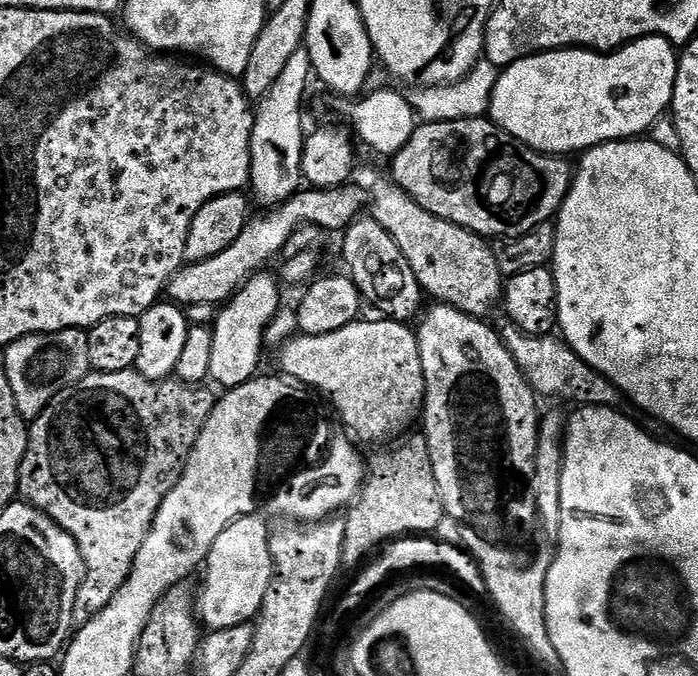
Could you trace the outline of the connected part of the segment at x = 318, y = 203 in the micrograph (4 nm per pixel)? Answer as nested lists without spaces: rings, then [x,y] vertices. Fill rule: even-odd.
[[[341,186],[339,188],[313,188],[301,190],[290,197],[284,204],[269,207],[261,216],[253,215],[248,224],[222,250],[222,254],[214,254],[214,258],[185,263],[178,269],[174,278],[168,283],[166,296],[171,303],[181,306],[199,306],[202,302],[220,306],[232,299],[240,287],[257,272],[267,269],[268,263],[287,249],[291,238],[302,228],[313,227],[325,232],[343,233],[355,220],[361,219],[366,208],[366,195],[360,187]]]

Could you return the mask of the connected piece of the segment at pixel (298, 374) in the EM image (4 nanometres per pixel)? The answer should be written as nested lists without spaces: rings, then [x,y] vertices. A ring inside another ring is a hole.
[[[358,319],[350,326],[342,326],[342,330],[334,330],[334,334],[296,334],[280,352],[279,371],[289,381],[305,389],[315,390],[321,397],[327,398],[331,407],[340,411],[341,422],[353,432],[351,435],[357,441],[365,440],[368,444],[384,446],[403,437],[411,429],[408,427],[415,420],[417,423],[421,419],[426,403],[426,378],[422,370],[422,354],[418,350],[416,332],[408,329],[411,327],[407,323],[399,320],[375,319]]]

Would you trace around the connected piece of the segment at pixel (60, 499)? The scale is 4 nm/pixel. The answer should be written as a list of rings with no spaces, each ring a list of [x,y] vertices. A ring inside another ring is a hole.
[[[131,368],[121,372],[93,371],[86,378],[82,378],[82,382],[62,390],[62,394],[55,396],[50,402],[50,406],[46,406],[46,410],[42,410],[39,418],[31,421],[28,429],[26,454],[22,458],[20,467],[18,496],[21,501],[33,504],[38,510],[45,512],[57,526],[66,530],[66,534],[70,534],[70,538],[74,538],[74,542],[78,542],[78,550],[84,559],[84,580],[80,584],[76,599],[74,620],[77,625],[85,624],[90,618],[94,618],[94,614],[102,611],[110,602],[110,598],[114,598],[114,594],[118,594],[122,582],[126,582],[126,578],[134,566],[134,558],[138,554],[138,550],[142,550],[142,544],[146,542],[146,538],[150,534],[152,523],[162,506],[164,496],[170,494],[170,490],[174,490],[174,486],[180,481],[180,475],[184,473],[184,467],[194,450],[194,444],[198,442],[198,436],[202,434],[202,426],[206,426],[217,399],[217,393],[212,393],[208,386],[189,386],[183,380],[175,378],[147,380],[141,372]]]

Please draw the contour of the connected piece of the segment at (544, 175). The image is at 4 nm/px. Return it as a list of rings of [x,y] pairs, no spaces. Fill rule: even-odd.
[[[491,118],[434,122],[433,124],[421,123],[413,131],[413,136],[406,142],[406,146],[402,146],[391,157],[390,179],[418,206],[446,222],[456,224],[460,220],[478,220],[478,202],[472,196],[474,190],[460,188],[456,184],[458,182],[456,174],[452,174],[452,170],[456,170],[456,168],[450,168],[452,164],[456,164],[454,152],[458,154],[458,150],[468,148],[468,140],[470,142],[472,140],[474,142],[490,140],[488,144],[504,144],[506,150],[518,150],[518,156],[526,156],[526,160],[538,168],[538,212],[526,220],[541,220],[547,224],[559,213],[564,199],[568,196],[568,191],[572,188],[573,165],[568,165],[567,159],[559,156],[546,156],[542,152],[535,152],[534,149],[526,147],[510,134],[503,132]],[[460,190],[468,190],[468,192],[460,192]]]

